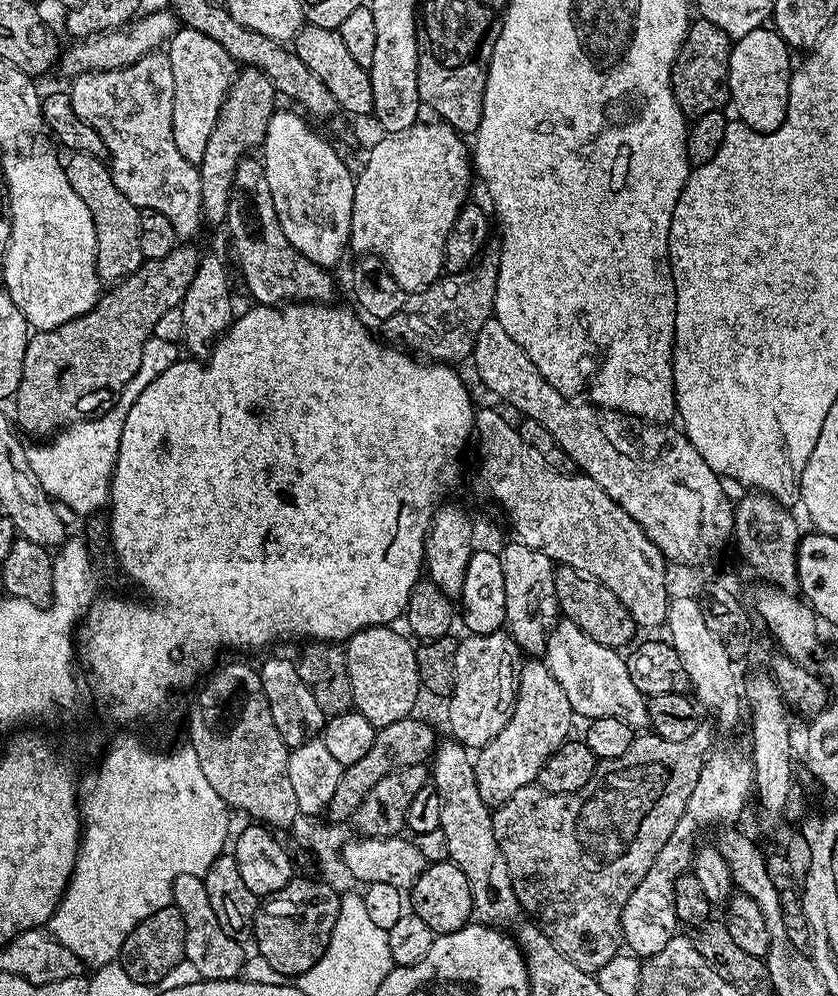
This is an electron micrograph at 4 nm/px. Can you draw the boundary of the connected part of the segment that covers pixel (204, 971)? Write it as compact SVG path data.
M182 874L172 883L172 904L184 929L183 959L189 960L198 970L201 980L235 980L243 973L246 951L235 936L226 934L210 910L204 877Z

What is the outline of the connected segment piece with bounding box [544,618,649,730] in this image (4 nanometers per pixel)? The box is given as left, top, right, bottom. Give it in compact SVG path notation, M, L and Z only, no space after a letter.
M564 618L557 621L555 627L549 631L544 660L562 686L577 717L589 721L609 716L626 722L633 730L644 730L649 727L648 700L640 693L638 686L634 686L634 682L630 678L627 659L619 651L610 650L606 646L598 644L578 625Z

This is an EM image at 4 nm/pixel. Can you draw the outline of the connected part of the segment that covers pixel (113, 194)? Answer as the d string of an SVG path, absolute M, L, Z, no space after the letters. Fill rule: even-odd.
M71 153L65 159L64 173L76 194L84 200L95 220L102 218L118 218L118 222L99 221L96 226L100 245L101 261L108 262L108 270L112 274L119 272L119 277L126 277L143 264L143 256L139 246L138 215L139 209L118 190L113 182L109 165L93 155Z

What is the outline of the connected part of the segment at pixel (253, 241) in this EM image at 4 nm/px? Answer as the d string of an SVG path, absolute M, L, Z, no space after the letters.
M245 158L240 161L233 176L232 193L229 198L229 212L226 228L232 231L232 244L236 247L236 260L240 263L240 276L248 287L256 304L279 306L289 302L328 302L332 296L332 272L310 262L306 254L294 250L274 214L274 198L270 198L270 185L266 182L263 163L259 159Z

